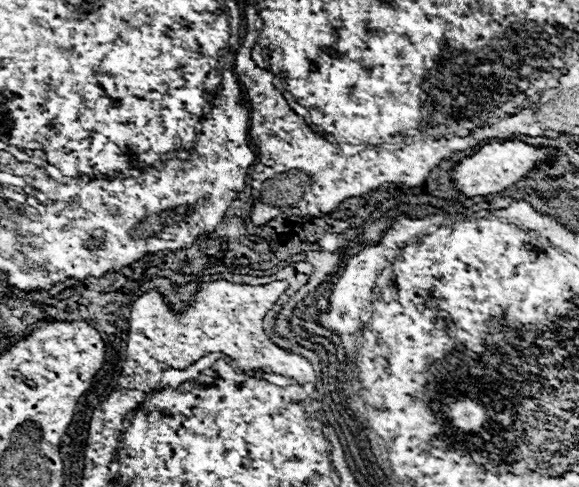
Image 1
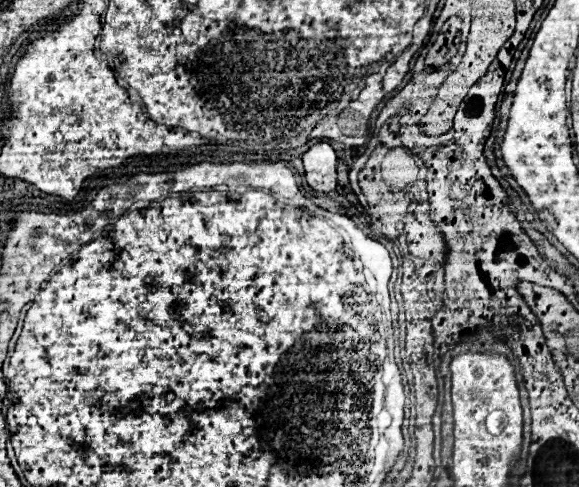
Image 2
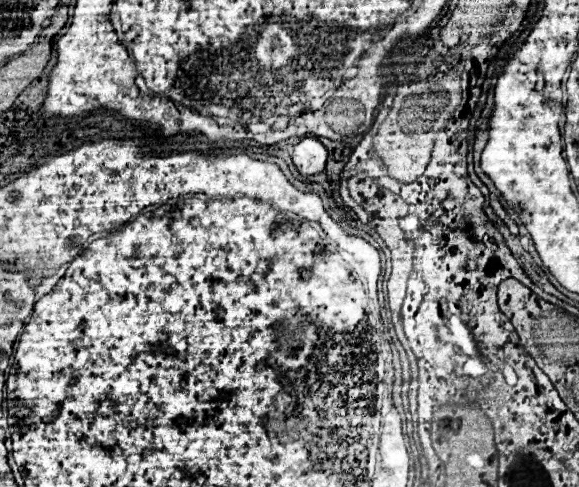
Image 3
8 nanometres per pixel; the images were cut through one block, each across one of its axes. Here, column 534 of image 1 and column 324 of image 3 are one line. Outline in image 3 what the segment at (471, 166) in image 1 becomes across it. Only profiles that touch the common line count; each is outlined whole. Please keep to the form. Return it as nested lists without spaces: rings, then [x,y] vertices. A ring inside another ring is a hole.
[[[302,138],[292,152],[294,166],[304,176],[322,172],[326,166],[326,158],[328,158],[328,150],[316,138]]]

